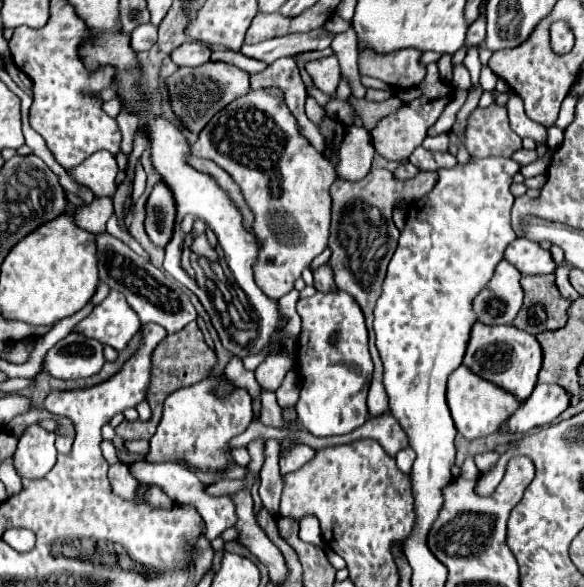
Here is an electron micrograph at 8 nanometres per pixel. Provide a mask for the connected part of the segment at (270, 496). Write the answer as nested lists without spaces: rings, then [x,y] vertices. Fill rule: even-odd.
[[[269,439],[265,443],[265,463],[261,469],[261,487],[259,495],[263,499],[263,507],[277,519],[279,517],[279,499],[283,491],[283,477],[279,473],[279,443],[277,439]]]

